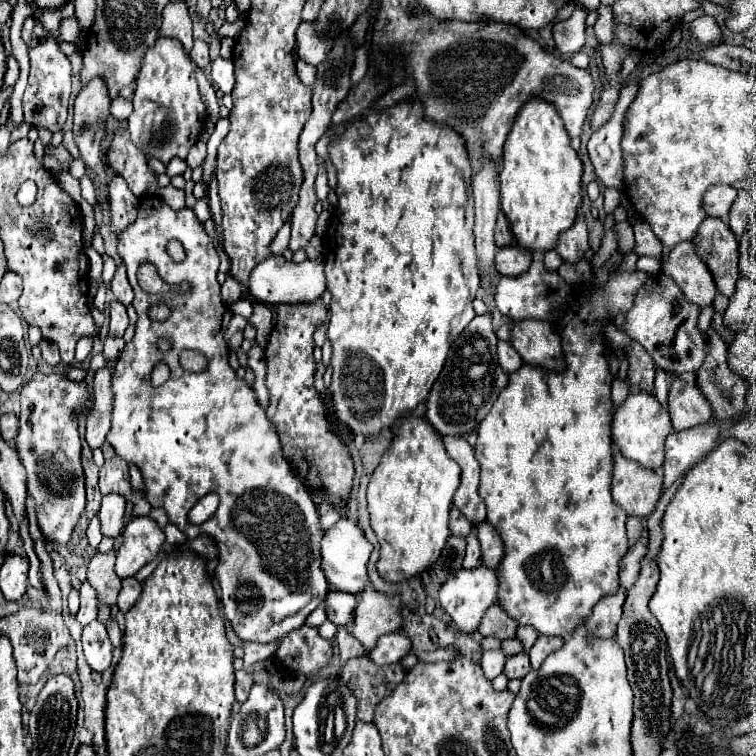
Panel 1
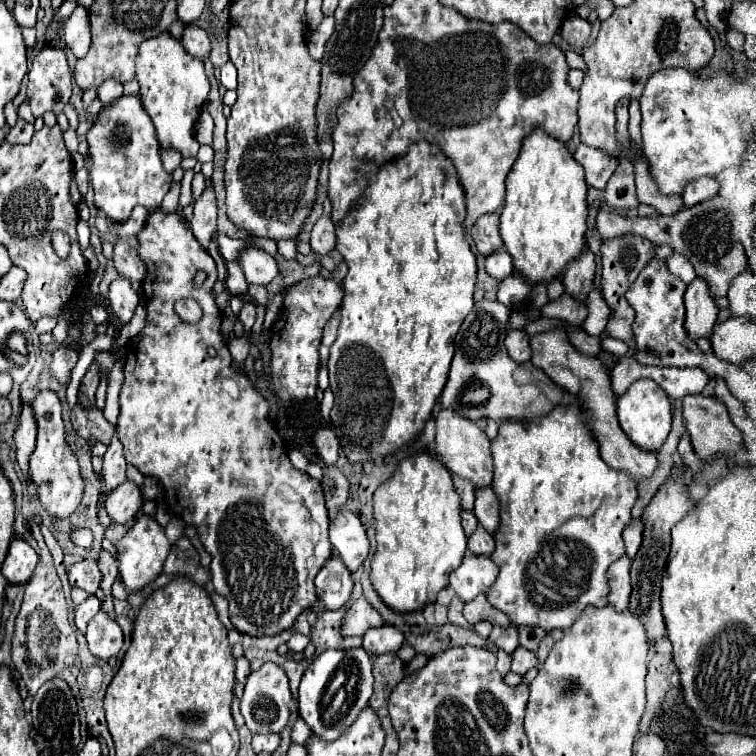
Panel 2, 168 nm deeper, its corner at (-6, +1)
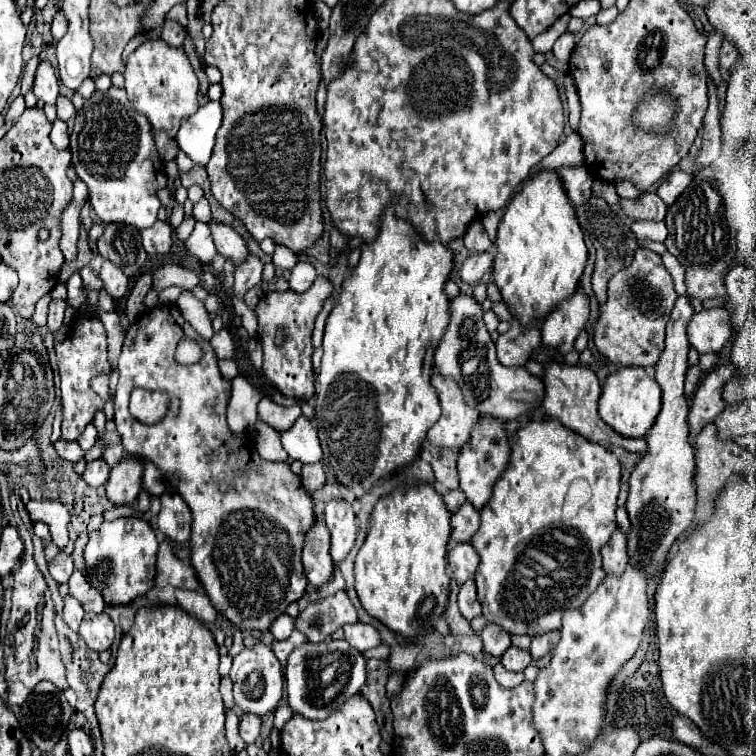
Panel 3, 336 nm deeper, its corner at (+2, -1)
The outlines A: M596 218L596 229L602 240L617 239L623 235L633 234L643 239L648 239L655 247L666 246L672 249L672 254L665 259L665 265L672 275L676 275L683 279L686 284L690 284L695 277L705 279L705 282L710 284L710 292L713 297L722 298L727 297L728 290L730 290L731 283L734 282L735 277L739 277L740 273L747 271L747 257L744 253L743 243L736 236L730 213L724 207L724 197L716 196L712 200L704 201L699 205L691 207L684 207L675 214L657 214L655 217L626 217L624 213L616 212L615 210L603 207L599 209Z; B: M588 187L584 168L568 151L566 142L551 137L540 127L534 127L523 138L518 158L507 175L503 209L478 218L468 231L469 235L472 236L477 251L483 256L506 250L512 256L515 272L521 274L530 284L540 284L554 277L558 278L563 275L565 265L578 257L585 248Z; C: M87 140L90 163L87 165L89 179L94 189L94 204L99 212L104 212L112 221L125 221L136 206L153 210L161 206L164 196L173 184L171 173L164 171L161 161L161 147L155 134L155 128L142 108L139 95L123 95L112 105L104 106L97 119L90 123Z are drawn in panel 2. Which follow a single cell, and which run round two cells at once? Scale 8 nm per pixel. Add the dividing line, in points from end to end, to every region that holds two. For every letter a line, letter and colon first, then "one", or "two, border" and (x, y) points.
A: two, border (673, 252), (679, 252), (684, 257), (693, 268), (696, 276)
B: two, border (501, 211), (499, 215), (499, 235), (505, 249)
C: one

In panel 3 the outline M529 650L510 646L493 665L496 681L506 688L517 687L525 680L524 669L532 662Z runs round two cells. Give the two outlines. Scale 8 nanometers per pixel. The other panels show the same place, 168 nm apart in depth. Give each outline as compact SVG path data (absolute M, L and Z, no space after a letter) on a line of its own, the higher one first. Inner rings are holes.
M510 646L497 661L499 661L507 671L523 672L533 659L529 650Z
M499 661L494 663L493 672L498 684L506 688L517 687L525 680L525 675L523 672L507 671L507 669L499 663Z

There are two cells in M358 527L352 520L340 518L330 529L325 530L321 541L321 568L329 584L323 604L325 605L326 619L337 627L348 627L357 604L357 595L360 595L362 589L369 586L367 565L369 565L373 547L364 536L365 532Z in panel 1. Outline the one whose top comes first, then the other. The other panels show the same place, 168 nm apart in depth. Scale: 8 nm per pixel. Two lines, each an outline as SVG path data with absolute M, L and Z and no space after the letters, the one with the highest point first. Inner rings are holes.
M340 518L330 529L325 530L321 541L321 568L325 574L329 589L343 590L349 594L360 595L362 589L369 586L369 558L372 544L366 539L365 532L352 520Z
M328 589L325 602L326 619L337 627L348 627L357 604L357 595L343 590Z

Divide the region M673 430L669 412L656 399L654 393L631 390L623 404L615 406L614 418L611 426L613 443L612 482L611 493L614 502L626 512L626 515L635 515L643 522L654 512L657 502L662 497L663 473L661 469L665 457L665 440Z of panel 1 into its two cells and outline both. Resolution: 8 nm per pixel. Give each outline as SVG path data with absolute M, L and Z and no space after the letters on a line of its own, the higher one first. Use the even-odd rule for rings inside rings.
M631 390L623 404L615 406L614 418L611 426L611 439L619 453L622 453L630 461L638 462L643 469L661 471L665 457L665 440L673 430L669 412L656 399L654 393Z
M617 447L612 448L613 469L611 493L614 502L643 522L654 512L662 497L663 473L643 469L638 462L630 461Z

